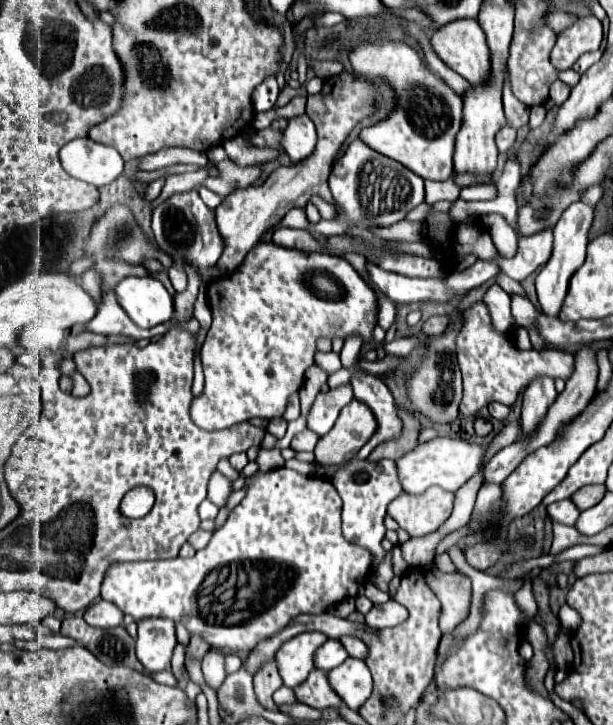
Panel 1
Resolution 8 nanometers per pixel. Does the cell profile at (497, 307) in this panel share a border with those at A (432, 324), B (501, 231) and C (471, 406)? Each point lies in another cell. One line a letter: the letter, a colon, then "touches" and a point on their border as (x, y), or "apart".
A: apart
B: apart
C: touches (492, 321)

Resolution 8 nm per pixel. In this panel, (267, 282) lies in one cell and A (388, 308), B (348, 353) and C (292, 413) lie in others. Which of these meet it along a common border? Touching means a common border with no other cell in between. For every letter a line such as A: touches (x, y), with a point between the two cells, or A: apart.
A: touches (377, 309)
B: touches (355, 336)
C: touches (287, 401)

